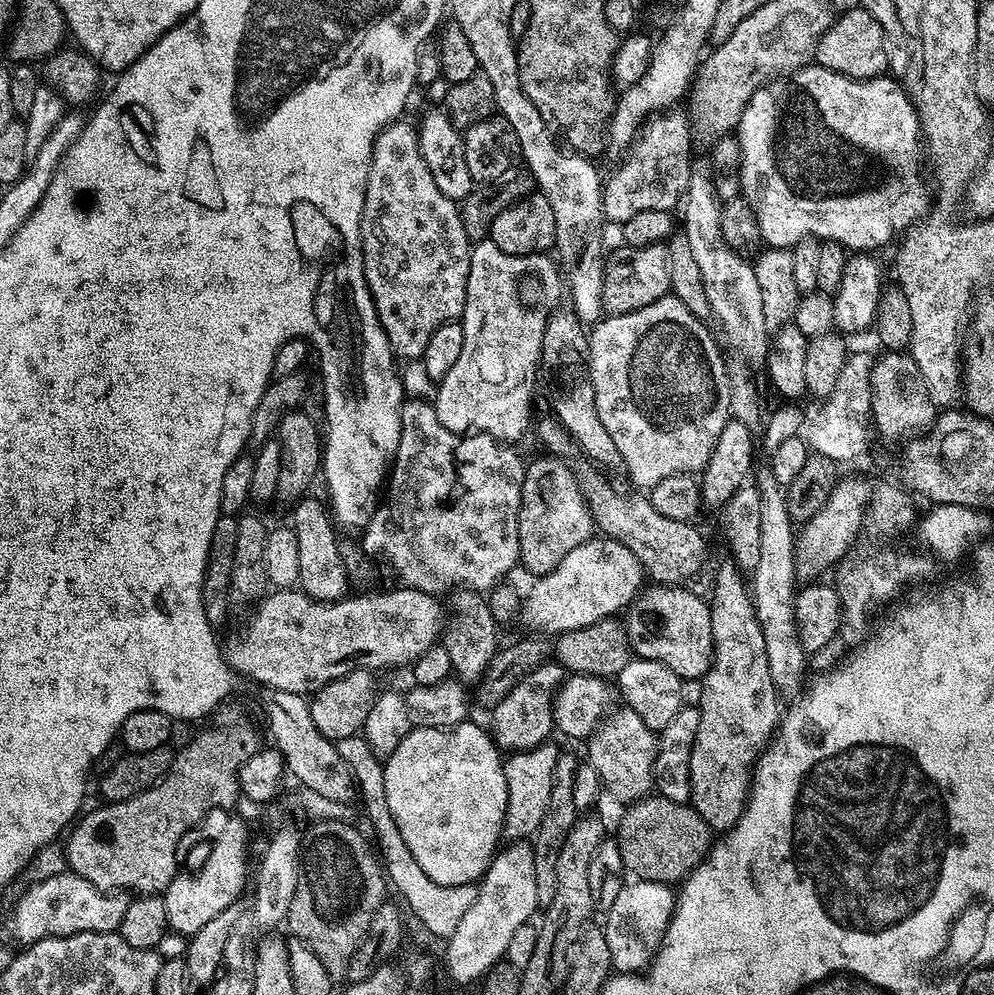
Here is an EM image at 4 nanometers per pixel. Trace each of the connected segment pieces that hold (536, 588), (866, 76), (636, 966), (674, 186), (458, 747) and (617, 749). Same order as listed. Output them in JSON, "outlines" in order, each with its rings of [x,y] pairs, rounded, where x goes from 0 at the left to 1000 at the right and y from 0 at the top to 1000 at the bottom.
{"outlines":[[[[597,539],[578,553],[573,553],[558,573],[538,582],[527,603],[528,616],[540,627],[540,632],[551,637],[562,637],[586,629],[597,628],[612,619],[621,618],[631,612],[647,592],[648,574],[636,554],[621,543],[608,539]]],[[[864,6],[853,8],[838,19],[835,30],[827,34],[821,47],[820,63],[826,68],[847,74],[856,80],[877,80],[894,71],[893,49],[895,41],[889,37],[887,26]]],[[[637,883],[635,886],[629,887],[626,894],[622,894],[622,903],[618,907],[618,911],[614,911],[614,915],[610,918],[607,918],[606,925],[606,936],[608,942],[610,943],[610,951],[614,951],[614,967],[616,968],[617,974],[624,979],[644,979],[649,976],[655,970],[657,964],[659,964],[661,957],[663,957],[666,947],[668,946],[668,940],[670,935],[674,931],[676,926],[676,917],[680,914],[680,903],[681,897],[677,895],[675,891],[671,888],[663,888],[662,886],[654,886],[653,884],[641,884]]],[[[680,107],[670,108],[651,118],[631,146],[628,162],[613,177],[611,174],[606,188],[608,215],[613,222],[627,223],[646,211],[676,213],[679,205],[681,208],[687,202],[694,183],[698,154],[692,117],[682,110]]],[[[468,726],[460,732],[415,731],[408,742],[404,742],[400,754],[385,765],[388,806],[392,818],[396,818],[400,838],[404,838],[404,846],[408,846],[412,858],[416,858],[416,866],[421,866],[437,886],[447,890],[482,885],[500,855],[499,846],[505,842],[511,805],[505,756],[490,735],[487,737],[475,727]]],[[[630,710],[623,712],[600,733],[599,738],[591,745],[592,761],[590,764],[601,775],[601,780],[607,788],[607,795],[612,800],[614,798],[620,804],[628,804],[627,806],[639,806],[648,803],[657,795],[656,775],[660,765],[662,740],[654,734],[654,730],[650,730],[650,726],[646,726],[646,722],[642,722],[642,718],[638,718],[638,714]]]]}

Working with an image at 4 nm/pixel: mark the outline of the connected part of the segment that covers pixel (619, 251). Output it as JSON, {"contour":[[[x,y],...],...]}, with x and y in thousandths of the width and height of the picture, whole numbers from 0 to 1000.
{"contour":[[[668,245],[623,248],[616,254],[613,252],[608,263],[606,308],[614,318],[646,312],[646,308],[654,308],[654,304],[662,304],[662,299],[673,296],[674,293],[672,250]]]}

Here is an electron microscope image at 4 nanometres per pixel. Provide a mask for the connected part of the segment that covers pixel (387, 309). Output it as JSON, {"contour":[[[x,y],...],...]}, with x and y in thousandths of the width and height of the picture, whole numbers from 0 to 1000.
{"contour":[[[412,120],[395,121],[393,125],[388,126],[378,137],[378,142],[374,148],[374,162],[370,165],[368,195],[366,196],[366,206],[362,216],[362,250],[366,252],[366,278],[370,284],[370,290],[374,296],[374,303],[378,309],[384,332],[392,344],[395,355],[406,364],[422,363],[426,359],[429,347],[433,345],[433,339],[437,337],[437,332],[441,332],[441,328],[445,328],[449,324],[463,322],[466,319],[467,309],[469,308],[469,283],[473,275],[476,251],[476,246],[473,244],[469,231],[465,227],[460,202],[454,201],[449,195],[445,195],[445,191],[441,191],[441,187],[433,175],[433,167],[429,167],[429,159],[425,159],[423,154],[423,136],[420,126],[415,122],[413,125],[410,121]]]}

